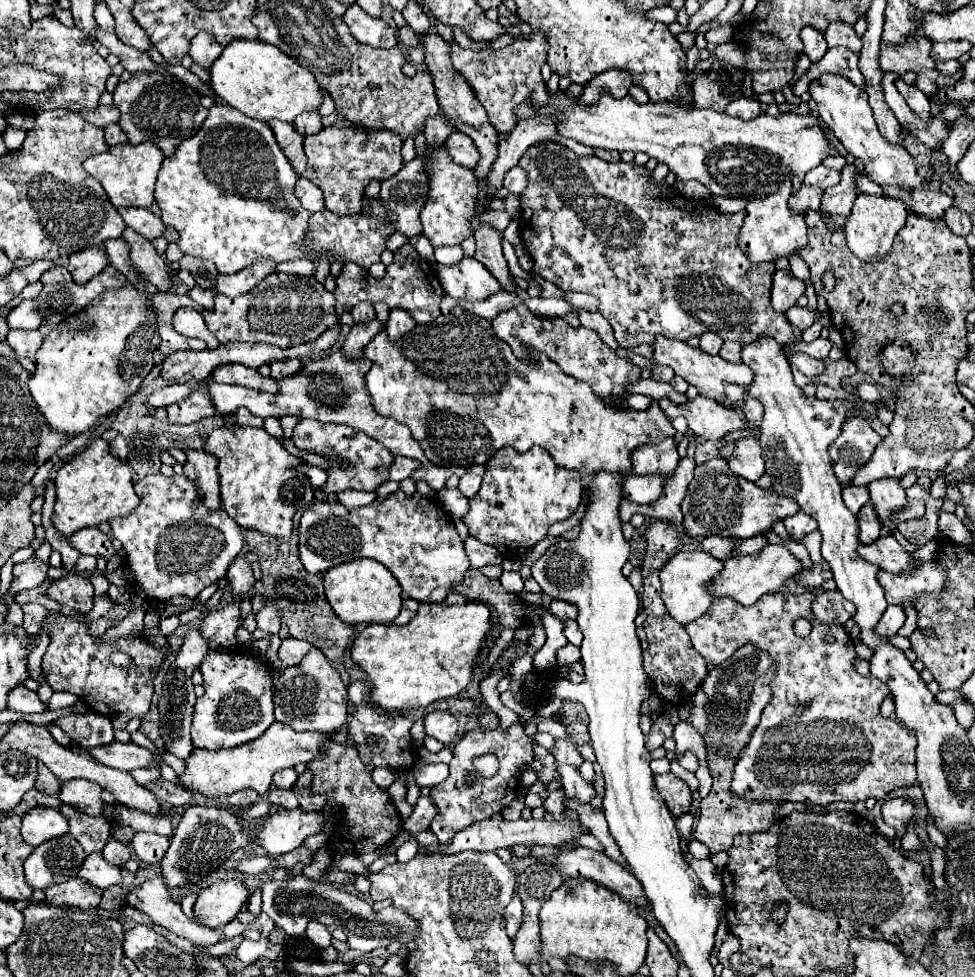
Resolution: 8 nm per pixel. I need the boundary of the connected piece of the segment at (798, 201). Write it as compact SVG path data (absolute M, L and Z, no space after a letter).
M800 188L794 196L790 196L790 208L792 212L808 212L808 210L820 210L820 188Z

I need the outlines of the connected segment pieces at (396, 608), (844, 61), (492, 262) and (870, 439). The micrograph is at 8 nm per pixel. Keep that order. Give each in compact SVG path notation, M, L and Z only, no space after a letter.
M370 558L352 560L330 568L324 574L324 592L336 616L346 624L386 624L400 614L400 584L396 584L396 578L380 562Z
M828 48L826 56L818 64L812 64L810 72L806 72L792 86L792 92L796 96L802 96L808 90L808 84L812 82L812 78L816 78L816 76L820 76L824 72L836 72L836 74L848 78L854 86L864 88L864 76L858 70L858 56L854 52L848 52L848 48Z
M482 224L474 232L474 238L478 246L474 258L482 262L510 294L514 294L514 278L502 256L502 232L496 232L496 228L488 228L488 224Z
M848 418L842 434L828 446L834 474L840 484L850 484L854 474L870 460L882 438L864 418Z

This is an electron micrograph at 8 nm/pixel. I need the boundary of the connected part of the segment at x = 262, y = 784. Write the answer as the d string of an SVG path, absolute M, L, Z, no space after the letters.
M272 722L272 728L268 728L264 736L248 744L240 744L236 748L226 748L226 750L194 748L192 754L186 758L186 768L184 774L178 776L178 784L206 798L220 798L240 790L256 790L258 794L264 796L270 790L270 780L274 772L296 766L300 762L308 764L310 760L322 758L318 750L320 750L320 742L324 740L328 740L328 736L322 736L318 732L294 732L292 728L288 728L288 724Z

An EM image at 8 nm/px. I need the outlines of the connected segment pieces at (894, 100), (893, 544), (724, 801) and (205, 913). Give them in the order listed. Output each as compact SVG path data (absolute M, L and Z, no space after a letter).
M888 72L882 78L882 86L884 86L884 96L888 106L892 108L894 116L898 118L898 122L902 126L906 126L910 130L912 136L916 136L922 144L926 144L928 148L932 148L934 152L942 152L942 142L948 138L948 124L940 124L940 120L932 120L932 124L924 124L906 104L906 100L900 96L898 88L896 88L896 74Z
M882 534L872 544L860 544L858 556L876 564L878 568L892 572L892 574L908 574L914 572L914 564L908 552L898 544L898 540L892 534Z
M710 752L710 756L708 756L708 768L712 772L714 784L712 784L710 794L704 800L700 800L700 818L698 818L698 824L696 824L696 840L704 842L708 846L710 856L714 856L722 850L728 850L732 846L732 836L762 832L762 830L774 826L780 820L780 818L774 816L774 808L778 804L736 800L736 796L730 792L730 780L732 780L734 764L736 764L736 760L726 758L724 752L718 754L718 756L714 756Z
M224 880L200 892L194 904L196 922L208 928L224 928L244 910L250 892L244 882Z

